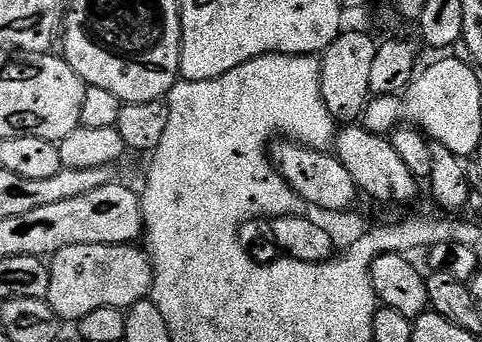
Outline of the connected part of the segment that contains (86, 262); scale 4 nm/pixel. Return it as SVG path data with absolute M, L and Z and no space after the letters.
M71 245L52 256L47 302L63 321L87 317L94 309L134 307L153 289L153 265L140 246Z

